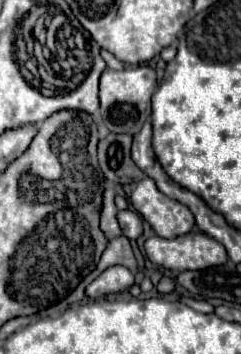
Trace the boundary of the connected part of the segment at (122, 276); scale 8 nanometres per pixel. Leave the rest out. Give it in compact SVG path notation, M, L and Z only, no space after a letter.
M122 265L108 267L104 273L100 273L88 287L86 287L86 297L96 299L96 291L102 295L108 293L120 293L124 289L130 289L134 285L134 275L130 269Z

